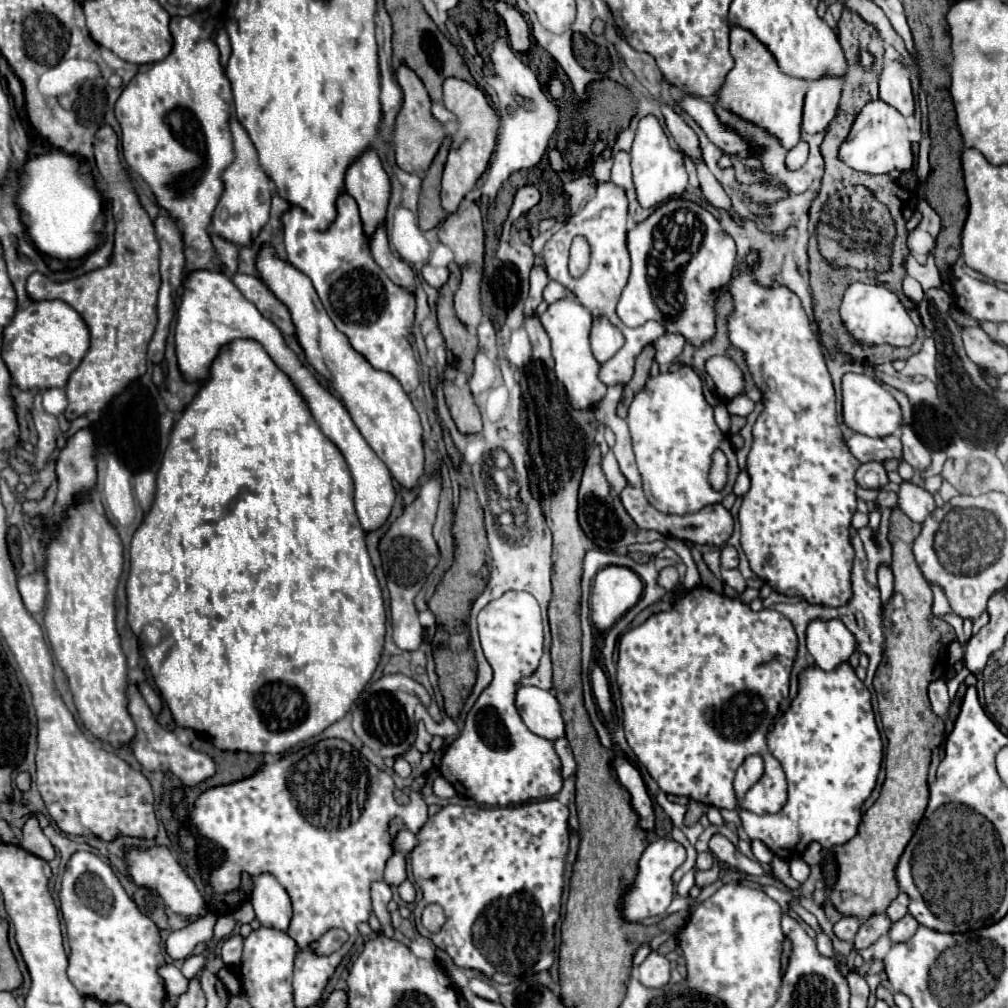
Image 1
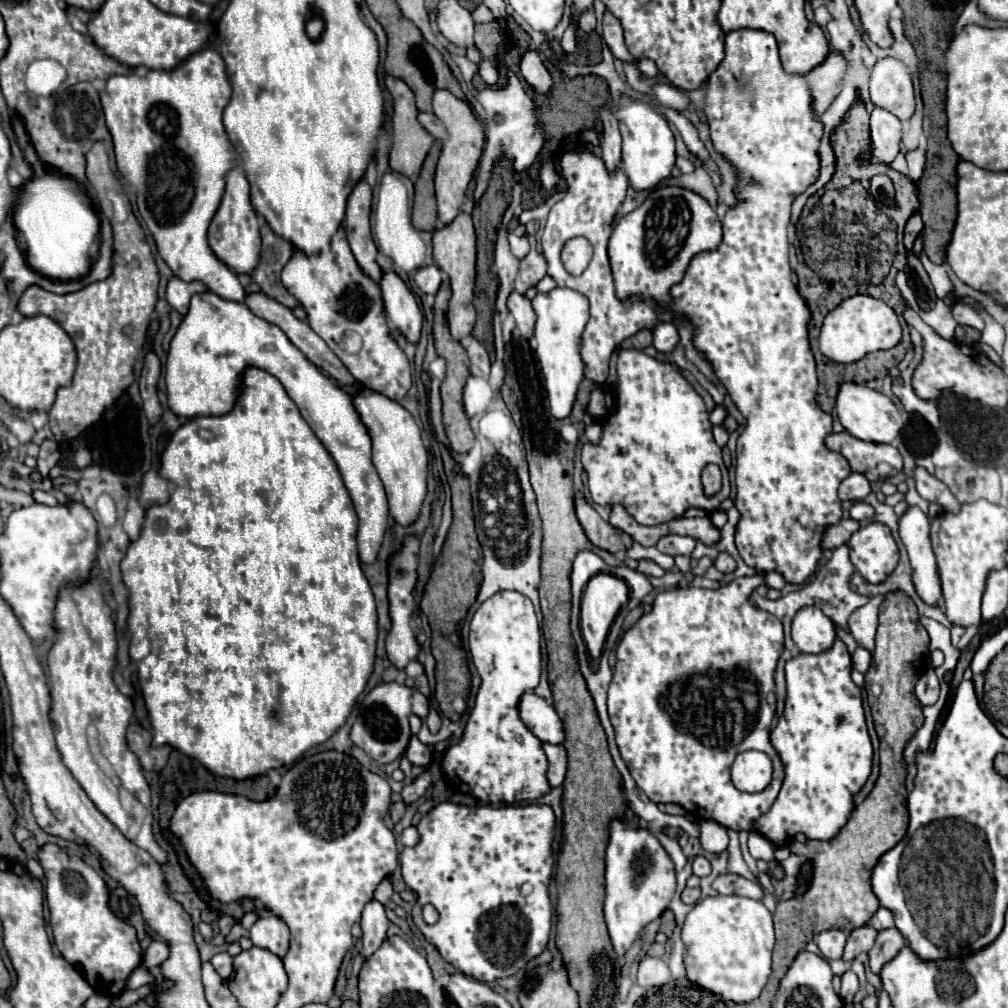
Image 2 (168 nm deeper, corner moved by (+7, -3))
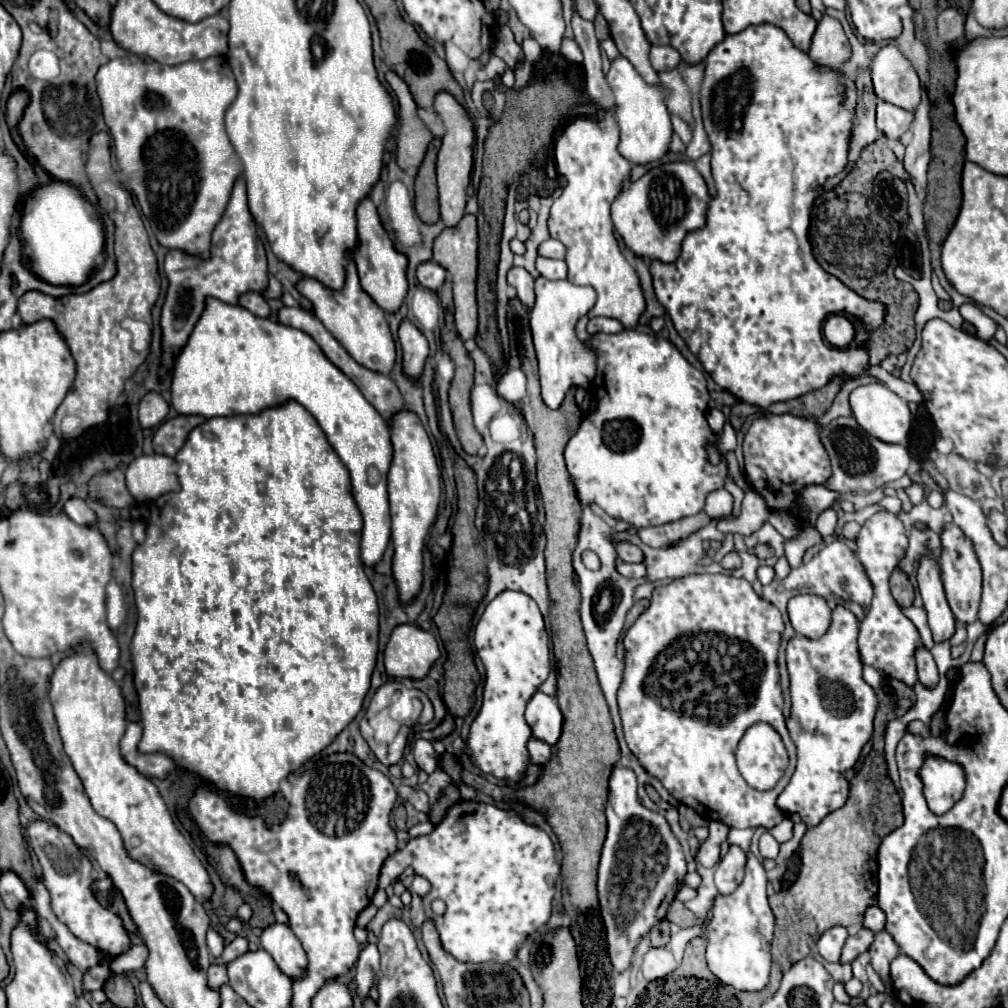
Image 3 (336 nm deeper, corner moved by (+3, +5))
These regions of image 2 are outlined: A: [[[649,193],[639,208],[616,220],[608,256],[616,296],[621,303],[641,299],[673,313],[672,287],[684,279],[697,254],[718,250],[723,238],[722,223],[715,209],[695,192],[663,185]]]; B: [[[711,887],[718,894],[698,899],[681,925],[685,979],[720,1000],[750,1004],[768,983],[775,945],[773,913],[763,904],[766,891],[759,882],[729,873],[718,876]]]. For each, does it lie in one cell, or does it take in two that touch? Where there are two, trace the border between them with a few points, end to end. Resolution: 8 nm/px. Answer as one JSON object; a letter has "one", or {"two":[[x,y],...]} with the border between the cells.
{"A":"one","B":{"two":[[718,894],[743,895],[762,902]]}}

